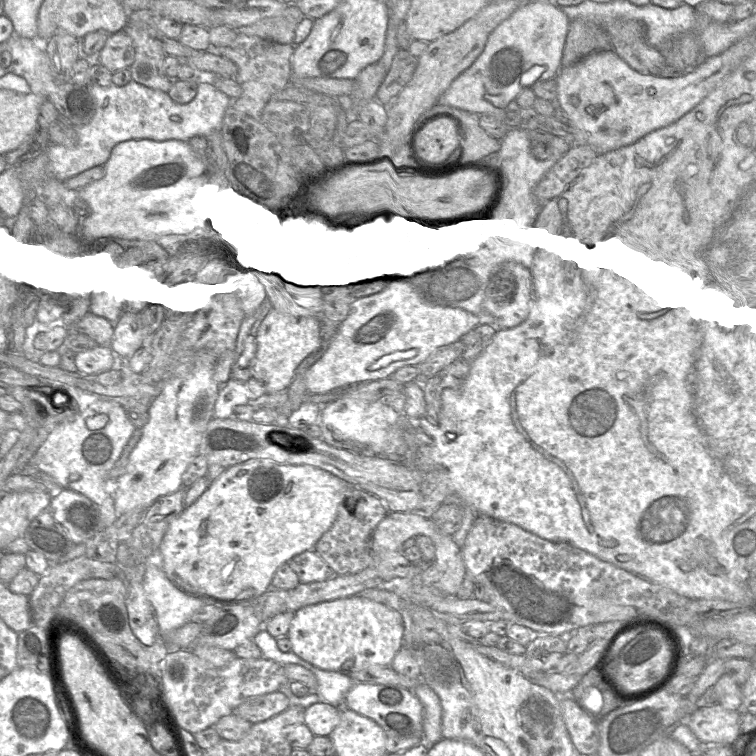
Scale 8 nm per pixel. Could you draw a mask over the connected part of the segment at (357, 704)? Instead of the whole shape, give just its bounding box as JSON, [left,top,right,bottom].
[343,683,423,738]

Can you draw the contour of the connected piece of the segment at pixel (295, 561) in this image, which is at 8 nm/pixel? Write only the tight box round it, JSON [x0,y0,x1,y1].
[288,549,336,584]

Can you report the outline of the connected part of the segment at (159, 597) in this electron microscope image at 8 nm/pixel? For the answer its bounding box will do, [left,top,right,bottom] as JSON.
[143,565,209,637]

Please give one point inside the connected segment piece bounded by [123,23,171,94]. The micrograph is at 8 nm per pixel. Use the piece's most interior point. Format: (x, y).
(146, 69)

